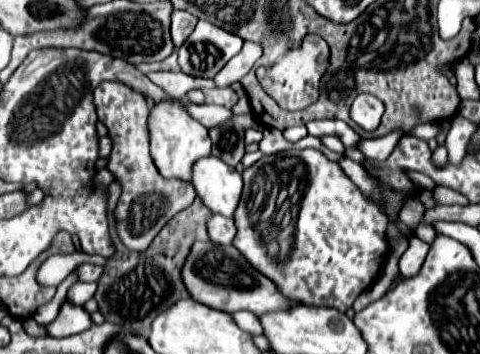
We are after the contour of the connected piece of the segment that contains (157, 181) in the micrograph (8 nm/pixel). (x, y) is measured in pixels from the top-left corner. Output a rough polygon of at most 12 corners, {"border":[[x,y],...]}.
{"border":[[122,82],[94,90],[122,186],[114,210],[126,248],[142,252],[194,202],[164,178],[146,136],[150,108]]}

